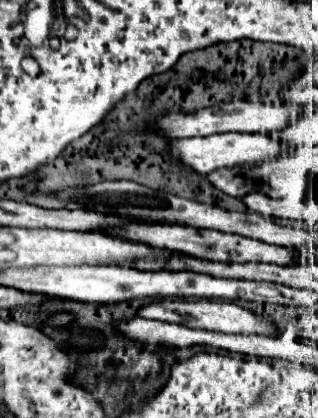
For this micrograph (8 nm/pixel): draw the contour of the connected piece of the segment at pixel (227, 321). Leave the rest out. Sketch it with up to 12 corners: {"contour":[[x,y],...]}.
{"contour":[[160,300],[138,316],[224,334],[278,336],[232,302]]}

